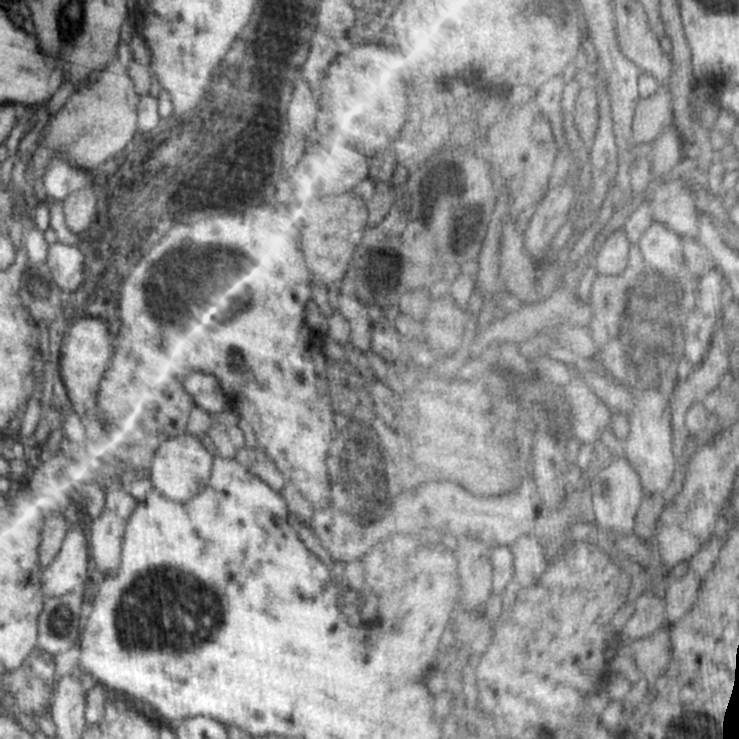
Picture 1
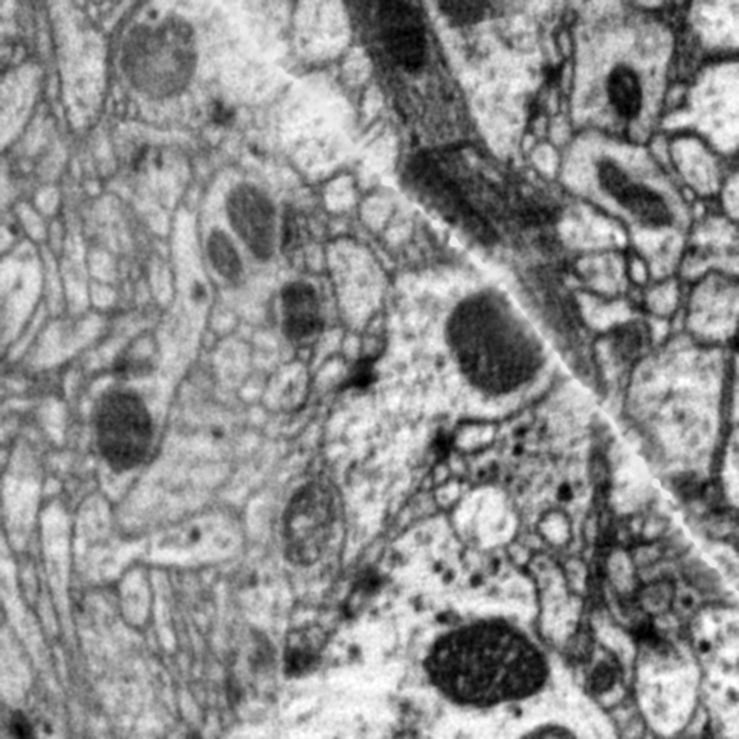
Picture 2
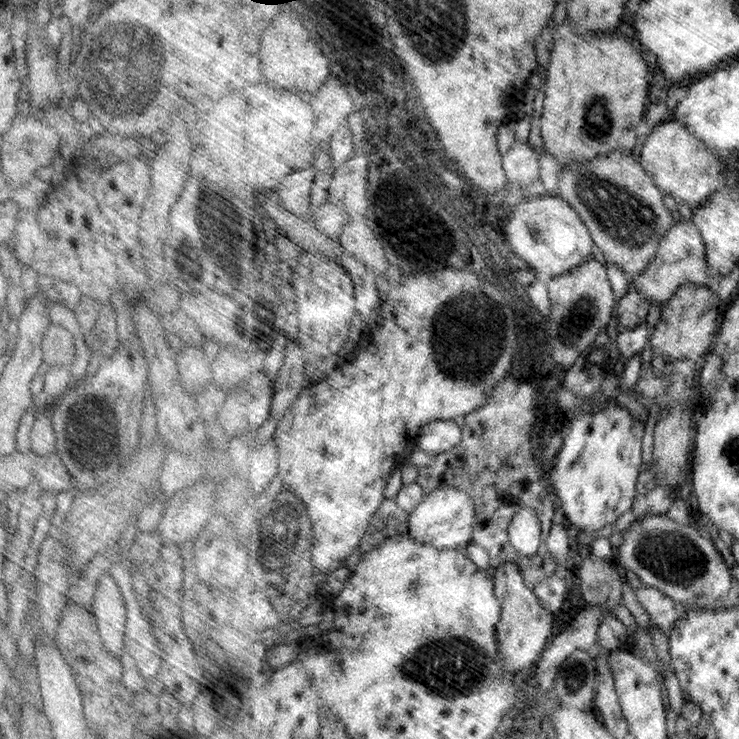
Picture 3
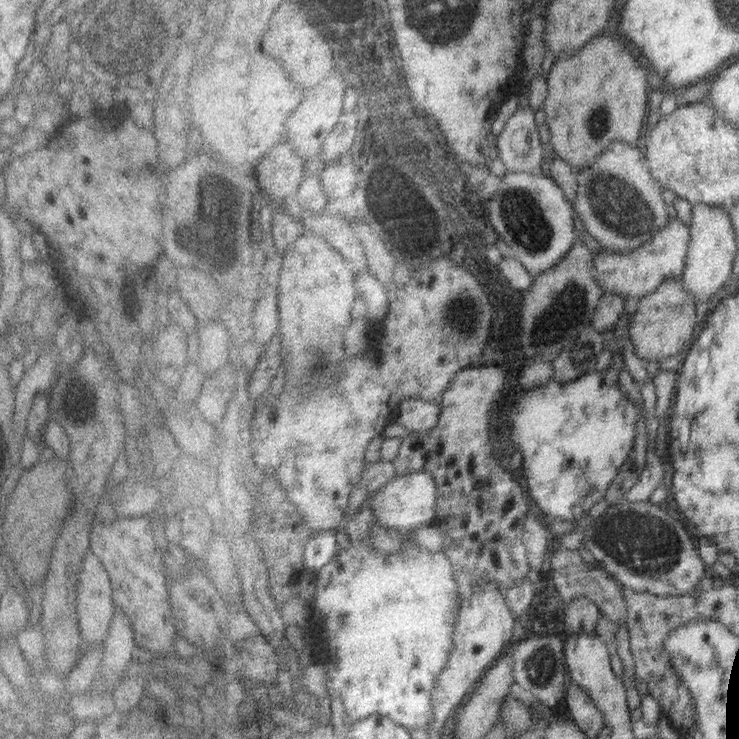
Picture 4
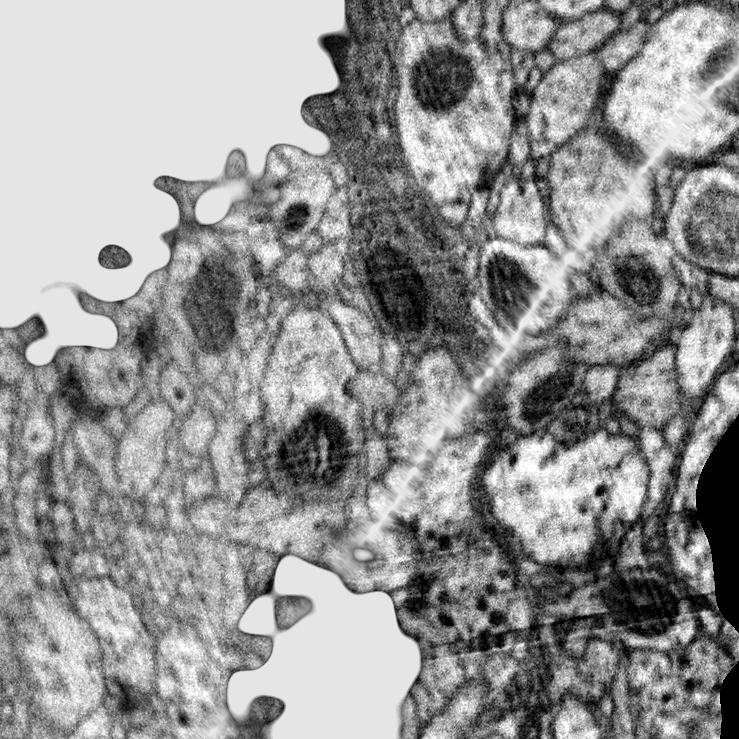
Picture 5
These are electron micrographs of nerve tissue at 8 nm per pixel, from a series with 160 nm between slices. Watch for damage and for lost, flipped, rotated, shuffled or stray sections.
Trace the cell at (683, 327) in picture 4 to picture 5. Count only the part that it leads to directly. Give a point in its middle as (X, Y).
(649, 394)

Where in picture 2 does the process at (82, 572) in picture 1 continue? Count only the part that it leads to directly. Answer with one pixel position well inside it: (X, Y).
(623, 644)

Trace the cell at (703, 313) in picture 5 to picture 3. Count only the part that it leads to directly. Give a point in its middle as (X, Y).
(727, 221)

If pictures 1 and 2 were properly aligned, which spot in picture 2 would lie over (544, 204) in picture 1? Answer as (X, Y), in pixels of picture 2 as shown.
(149, 222)

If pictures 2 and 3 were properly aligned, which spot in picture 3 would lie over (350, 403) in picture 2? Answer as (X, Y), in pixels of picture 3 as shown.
(321, 400)

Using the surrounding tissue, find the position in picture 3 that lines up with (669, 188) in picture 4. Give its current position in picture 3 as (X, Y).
(669, 199)

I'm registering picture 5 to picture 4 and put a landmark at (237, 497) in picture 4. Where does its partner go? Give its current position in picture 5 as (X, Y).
(229, 559)

